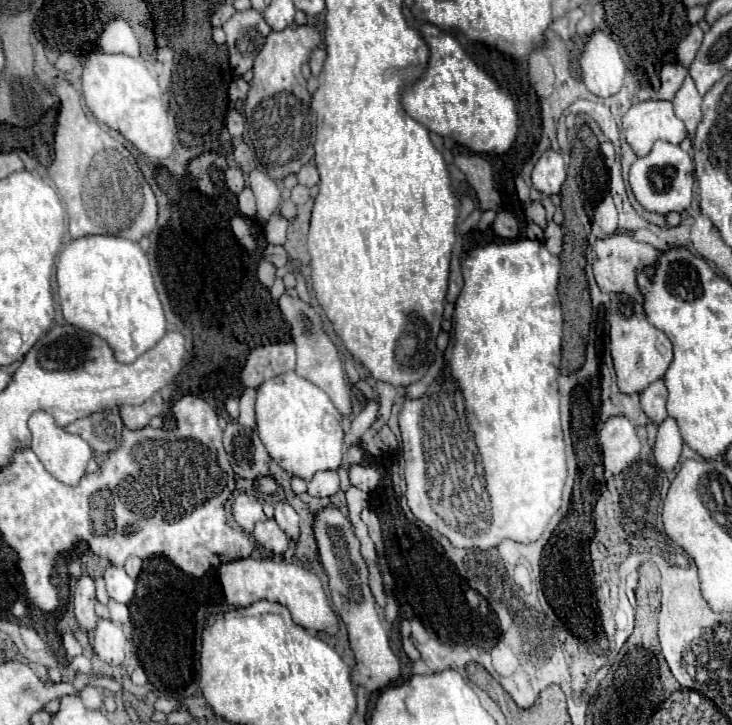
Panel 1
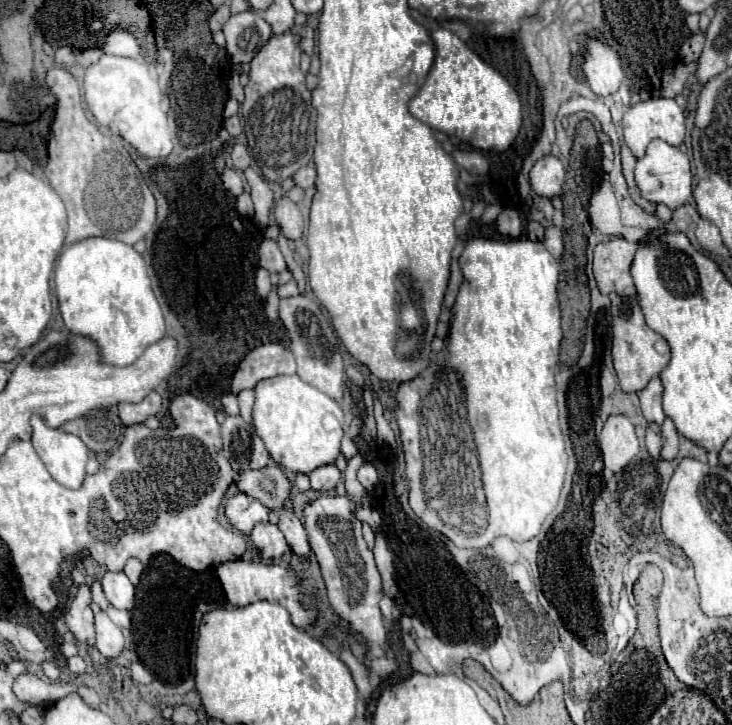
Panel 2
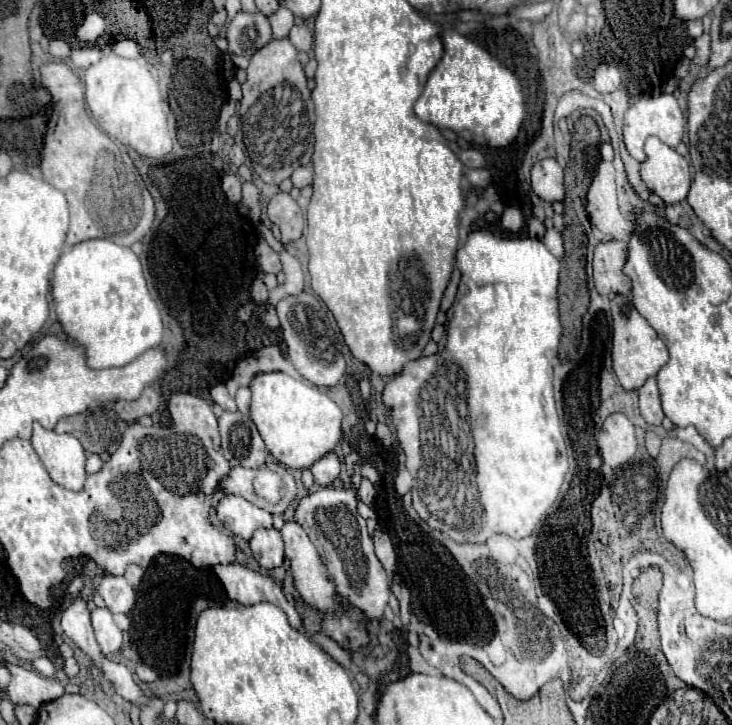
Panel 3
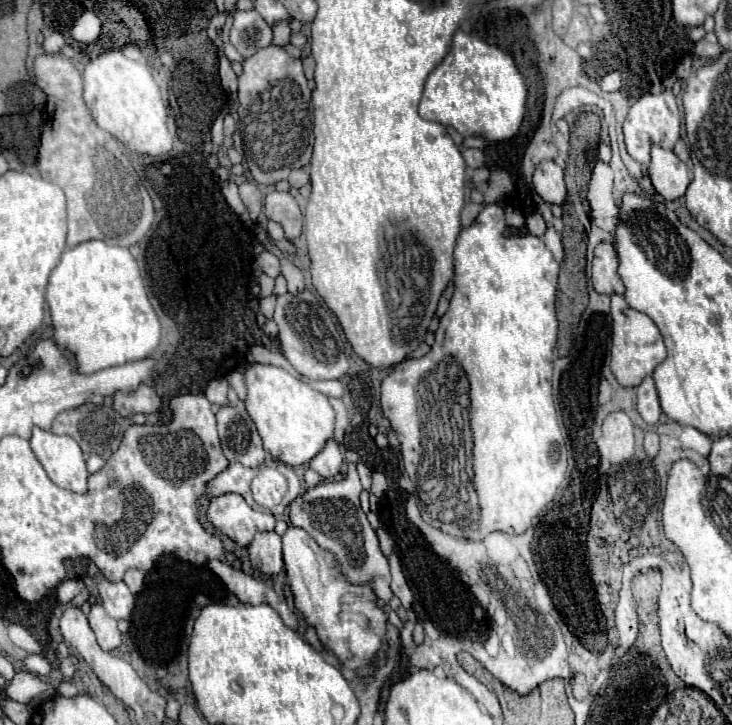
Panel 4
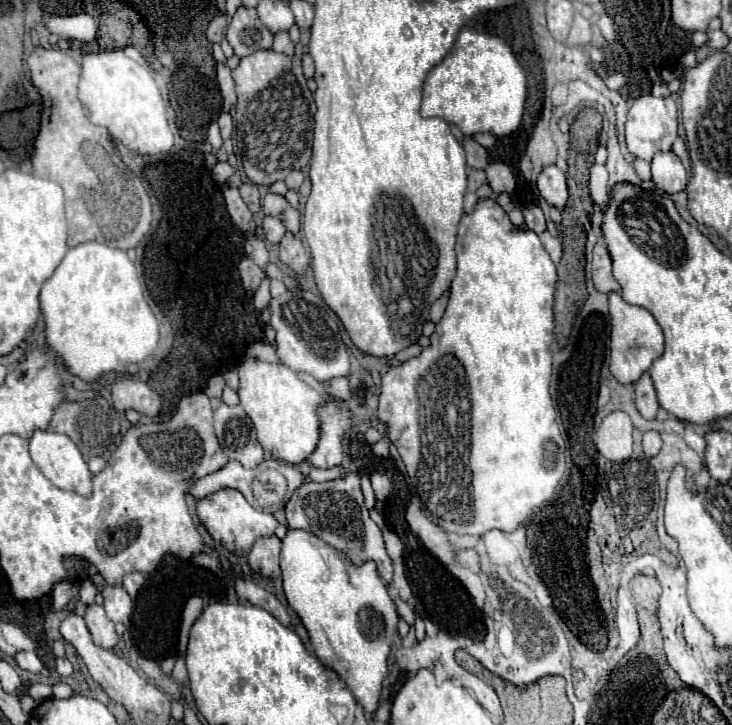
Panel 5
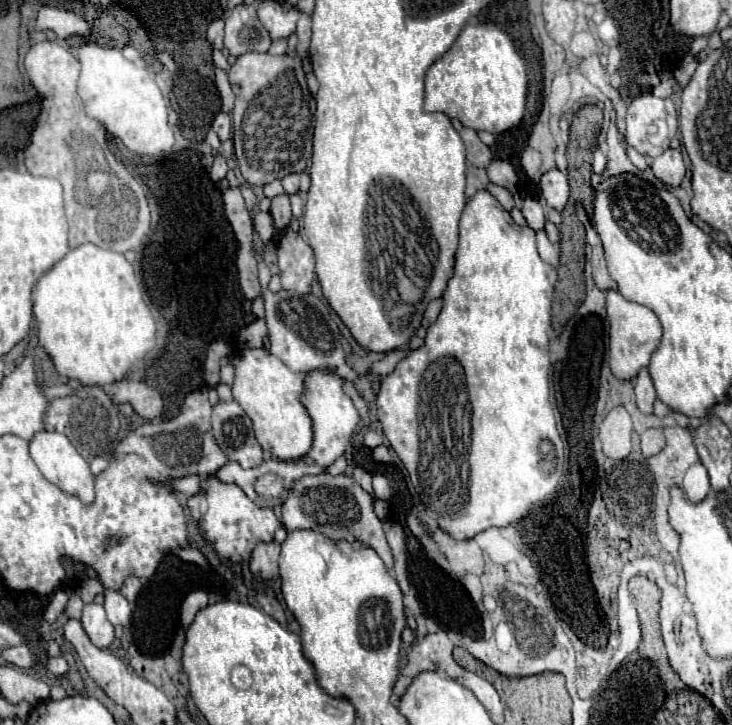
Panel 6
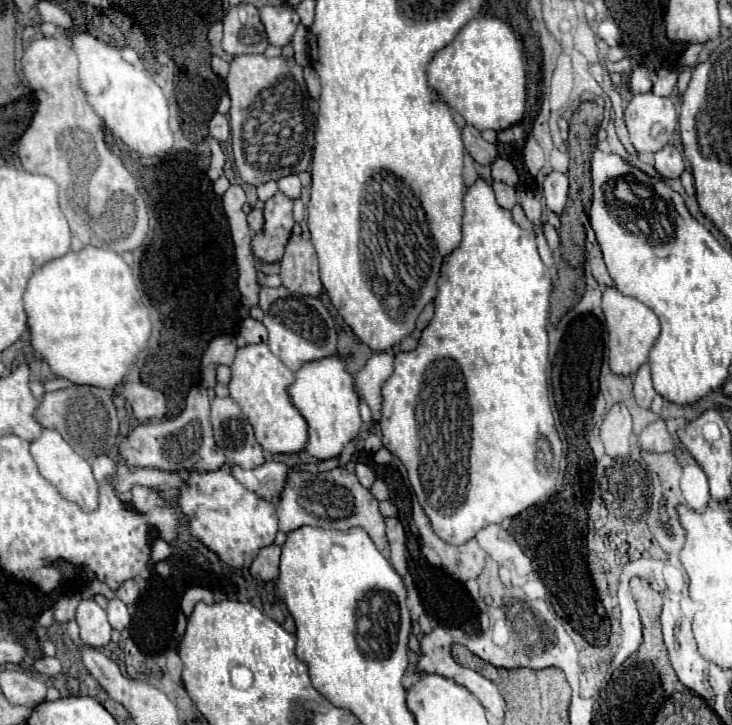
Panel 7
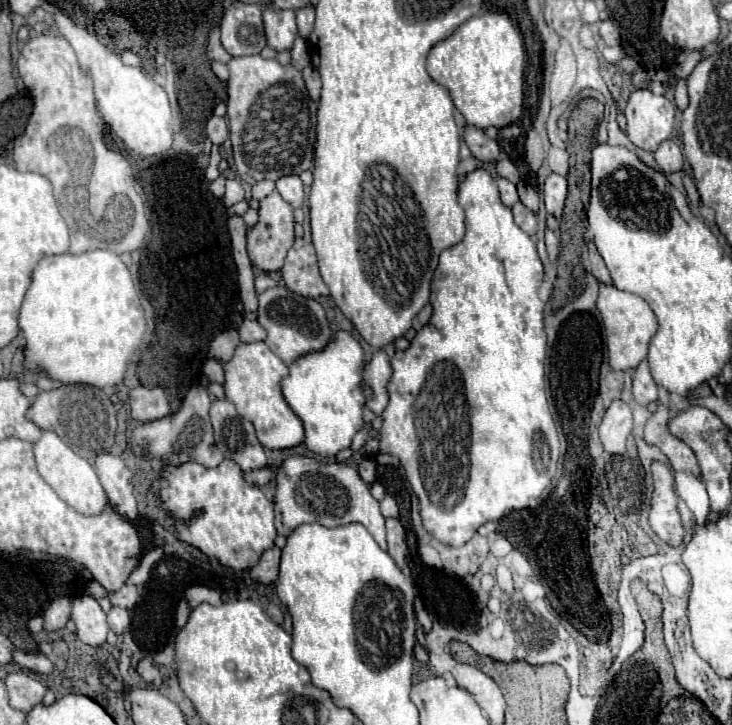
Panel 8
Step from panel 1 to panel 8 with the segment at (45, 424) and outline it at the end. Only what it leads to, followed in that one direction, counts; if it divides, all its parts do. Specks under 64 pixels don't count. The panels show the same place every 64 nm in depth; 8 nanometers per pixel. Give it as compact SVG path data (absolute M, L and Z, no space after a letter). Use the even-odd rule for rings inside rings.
M42 432L42 438L34 444L34 454L36 454L36 466L38 466L38 472L40 476L56 490L56 494L68 504L72 506L76 512L84 514L84 516L96 516L100 514L106 506L108 506L108 498L106 498L106 492L98 480L98 474L94 470L94 466L74 454L70 450L68 444L64 444L56 432Z

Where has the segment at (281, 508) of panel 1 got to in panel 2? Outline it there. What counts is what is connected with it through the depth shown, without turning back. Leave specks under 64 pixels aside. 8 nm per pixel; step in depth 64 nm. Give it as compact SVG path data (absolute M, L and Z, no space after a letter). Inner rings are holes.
M282 508L280 510L280 524L278 528L282 530L290 550L302 560L306 562L312 554L312 548L310 548L310 542L308 542L308 536L306 536L306 530L302 526L302 522L298 520L298 516L292 512L292 510L286 510Z

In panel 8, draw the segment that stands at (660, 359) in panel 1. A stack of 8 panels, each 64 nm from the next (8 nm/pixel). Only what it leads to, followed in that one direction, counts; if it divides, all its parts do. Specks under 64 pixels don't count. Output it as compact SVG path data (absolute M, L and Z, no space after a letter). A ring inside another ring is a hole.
M600 284L596 306L602 314L604 328L608 334L608 354L610 354L610 366L614 370L628 370L636 368L648 354L648 342L656 334L656 316L652 308L640 300L640 296L622 292L612 284Z

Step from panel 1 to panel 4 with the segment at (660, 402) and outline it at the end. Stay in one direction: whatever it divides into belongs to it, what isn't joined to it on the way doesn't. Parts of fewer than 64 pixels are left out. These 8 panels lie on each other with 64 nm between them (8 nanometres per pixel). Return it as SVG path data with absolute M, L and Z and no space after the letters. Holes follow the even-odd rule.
M646 376L642 380L642 384L636 388L636 394L638 394L638 412L640 412L640 416L648 424L658 424L662 408L660 408L660 400L658 400L658 392L656 392L652 376Z

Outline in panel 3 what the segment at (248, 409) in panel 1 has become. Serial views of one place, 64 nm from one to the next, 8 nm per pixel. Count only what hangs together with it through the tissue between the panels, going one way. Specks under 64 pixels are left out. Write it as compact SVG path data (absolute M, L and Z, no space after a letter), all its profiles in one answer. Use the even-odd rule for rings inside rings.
M246 386L238 388L238 392L236 392L236 404L238 404L240 412L248 414L248 408L250 408L250 388L246 388Z

